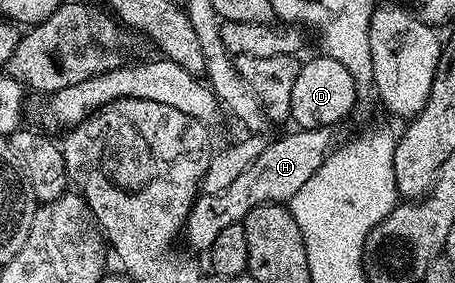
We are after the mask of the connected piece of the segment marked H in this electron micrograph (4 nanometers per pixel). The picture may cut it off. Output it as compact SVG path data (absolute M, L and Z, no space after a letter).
M324 126L318 130L297 128L292 132L294 134L285 134L266 144L263 152L259 152L252 164L237 179L231 180L227 188L210 194L198 193L183 231L183 238L189 241L190 251L209 251L211 244L215 244L215 236L219 236L219 232L223 232L223 228L230 224L244 223L251 208L272 202L288 203L295 192L299 192L299 188L303 188L303 184L307 184L307 180L319 170L329 151L334 149L334 131L330 127Z

